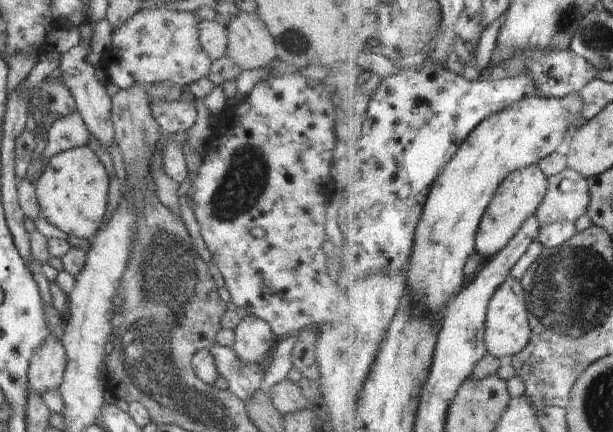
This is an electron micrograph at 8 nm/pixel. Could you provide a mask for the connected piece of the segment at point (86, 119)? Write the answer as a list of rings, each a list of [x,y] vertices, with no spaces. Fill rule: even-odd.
[[[81,40],[77,46],[61,54],[60,64],[57,72],[67,90],[73,94],[76,110],[83,118],[83,124],[89,131],[89,136],[102,144],[108,151],[111,150],[111,142],[114,141],[114,128],[111,122],[111,97],[107,94],[104,85],[95,77],[95,68],[87,60],[92,48],[89,40]]]

